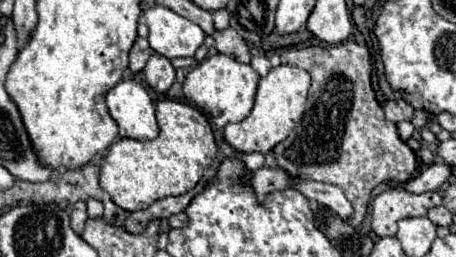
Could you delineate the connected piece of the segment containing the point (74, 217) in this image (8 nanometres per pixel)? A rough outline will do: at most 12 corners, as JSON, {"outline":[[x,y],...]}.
{"outline":[[83,201],[71,207],[71,229],[81,235],[87,221]]}

